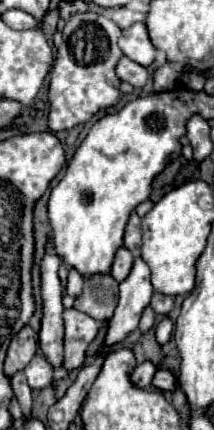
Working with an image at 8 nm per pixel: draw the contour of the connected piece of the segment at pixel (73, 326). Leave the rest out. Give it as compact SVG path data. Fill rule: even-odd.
M67 308L63 312L63 318L65 318L65 368L67 370L81 368L85 360L85 350L97 336L99 324L91 316L75 308Z

